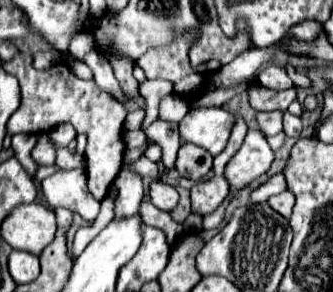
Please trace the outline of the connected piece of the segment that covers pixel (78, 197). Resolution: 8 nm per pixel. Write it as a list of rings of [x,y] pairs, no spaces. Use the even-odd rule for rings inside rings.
[[[61,170],[41,182],[47,202],[57,208],[69,208],[85,222],[93,222],[99,214],[99,202],[87,190],[85,170]]]

